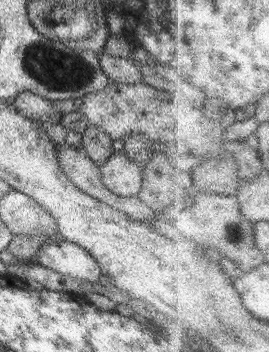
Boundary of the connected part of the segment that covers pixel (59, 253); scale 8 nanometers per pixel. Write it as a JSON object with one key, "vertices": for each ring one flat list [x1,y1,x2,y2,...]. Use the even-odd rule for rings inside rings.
{"vertices":[[60,238,42,244,35,255,34,263,60,275,92,284,101,275,100,266,90,253]]}

